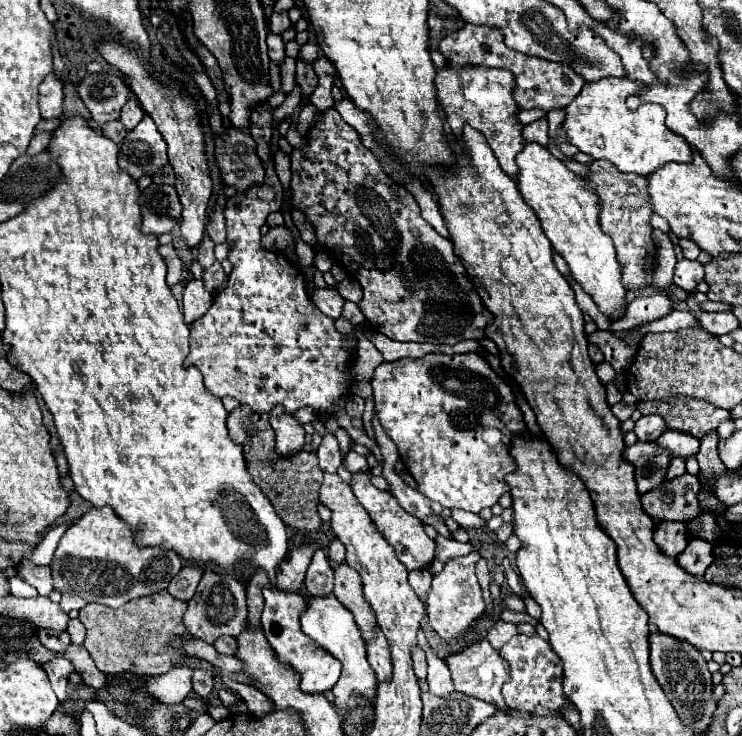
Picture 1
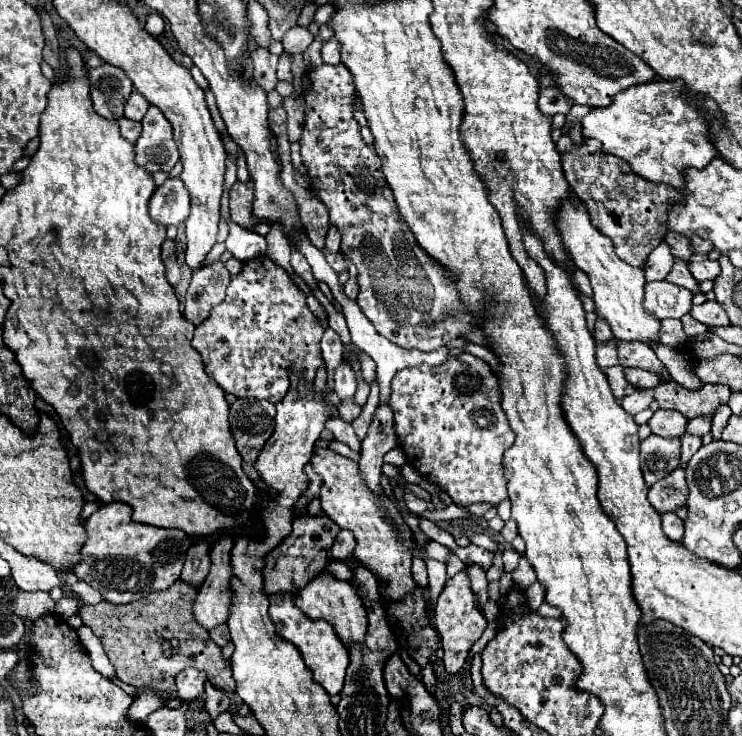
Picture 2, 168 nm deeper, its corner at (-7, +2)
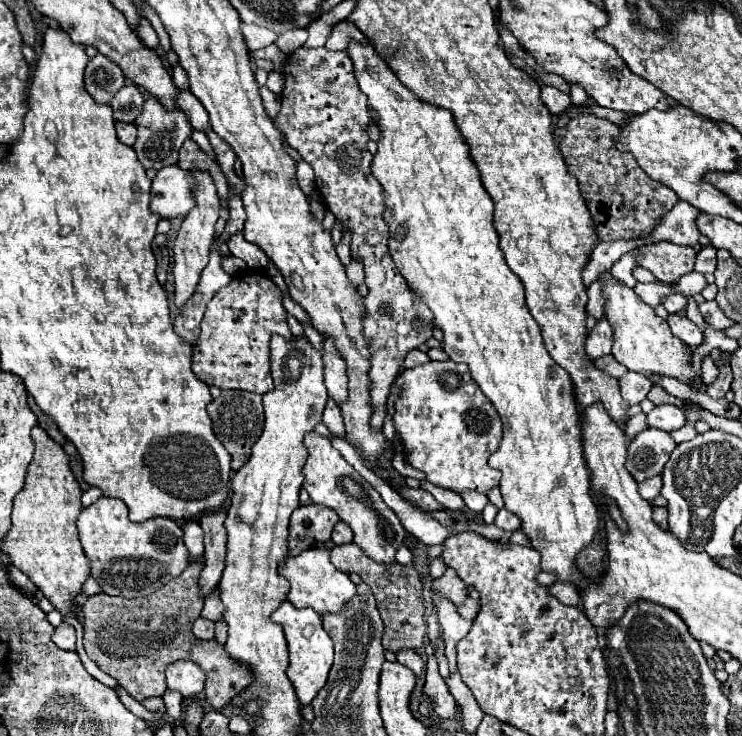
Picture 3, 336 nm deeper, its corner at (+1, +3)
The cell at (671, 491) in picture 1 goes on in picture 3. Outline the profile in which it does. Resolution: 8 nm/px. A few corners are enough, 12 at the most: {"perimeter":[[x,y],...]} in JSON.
{"perimeter":[[662,477],[646,479],[638,493],[646,501],[654,501],[662,489]]}

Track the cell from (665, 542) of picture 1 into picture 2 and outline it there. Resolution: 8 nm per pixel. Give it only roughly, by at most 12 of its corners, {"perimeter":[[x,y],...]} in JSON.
{"perimeter":[[674,512],[662,514],[662,530],[670,540],[684,536],[684,522]]}

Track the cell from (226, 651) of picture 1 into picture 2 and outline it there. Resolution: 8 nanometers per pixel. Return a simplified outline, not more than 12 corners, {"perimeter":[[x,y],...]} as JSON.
{"perimeter":[[222,624],[210,630],[210,638],[218,646],[230,642],[228,626]]}

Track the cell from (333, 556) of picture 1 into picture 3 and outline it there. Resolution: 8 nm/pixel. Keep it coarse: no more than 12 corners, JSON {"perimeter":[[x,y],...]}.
{"perimeter":[[340,521],[334,527],[332,543],[344,545],[352,541],[352,529]]}

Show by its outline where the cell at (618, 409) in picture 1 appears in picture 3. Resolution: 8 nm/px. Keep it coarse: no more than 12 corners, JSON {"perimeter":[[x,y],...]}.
{"perimeter":[[640,373],[618,379],[628,405],[642,403],[652,387]]}

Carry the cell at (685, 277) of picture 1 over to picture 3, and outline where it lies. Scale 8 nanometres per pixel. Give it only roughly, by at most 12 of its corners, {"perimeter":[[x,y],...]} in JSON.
{"perimeter":[[712,245],[702,247],[696,255],[698,273],[714,273],[716,249]]}

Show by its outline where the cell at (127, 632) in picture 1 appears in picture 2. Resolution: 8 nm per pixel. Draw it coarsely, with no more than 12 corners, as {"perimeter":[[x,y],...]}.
{"perimeter":[[178,580],[80,606],[116,676],[176,696],[192,666],[234,692],[230,662]]}

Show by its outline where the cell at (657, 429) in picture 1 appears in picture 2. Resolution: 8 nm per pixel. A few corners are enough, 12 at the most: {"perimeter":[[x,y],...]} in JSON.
{"perimeter":[[656,410],[648,420],[664,438],[682,436],[688,424],[676,410]]}

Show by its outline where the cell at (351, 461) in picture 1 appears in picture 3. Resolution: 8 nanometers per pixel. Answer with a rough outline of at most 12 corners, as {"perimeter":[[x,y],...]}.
{"perimeter":[[330,399],[322,423],[334,437],[344,437],[344,417]]}

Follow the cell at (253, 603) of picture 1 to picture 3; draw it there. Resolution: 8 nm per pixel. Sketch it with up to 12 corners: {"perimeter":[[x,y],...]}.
{"perimeter":[[314,503],[290,517],[288,551],[328,543],[338,515]]}

